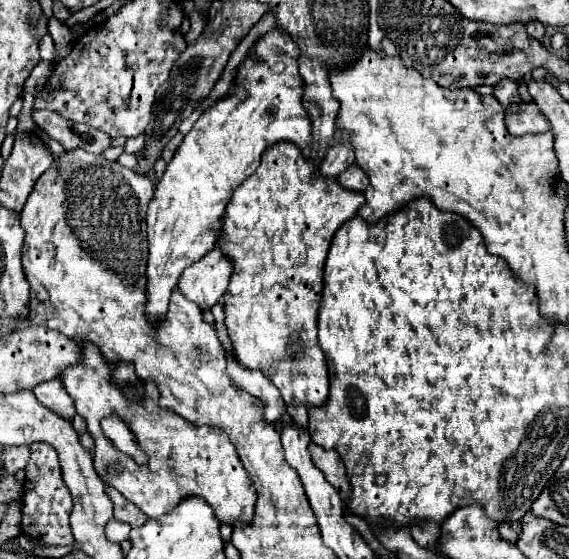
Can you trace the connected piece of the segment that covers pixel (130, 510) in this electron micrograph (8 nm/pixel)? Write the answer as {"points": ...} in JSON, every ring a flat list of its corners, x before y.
{"points":[[105,487,105,493,107,493,107,497,113,501,113,505,115,505,115,519,117,519,117,521,125,521,125,523,129,523,131,527,141,527,141,525,149,519,149,517,143,515,129,499,125,499,117,489]]}

